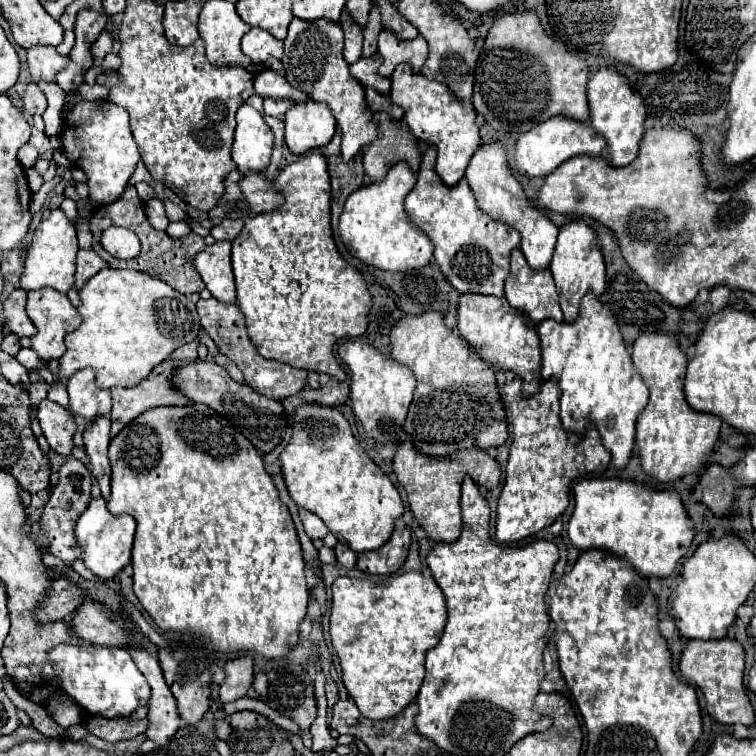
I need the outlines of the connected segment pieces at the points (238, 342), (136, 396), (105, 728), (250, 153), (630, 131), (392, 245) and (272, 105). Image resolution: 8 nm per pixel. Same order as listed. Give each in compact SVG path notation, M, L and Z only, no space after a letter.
M215 298L199 300L197 302L197 314L199 314L201 326L205 328L205 332L213 338L217 348L241 368L245 382L253 390L257 390L257 394L263 394L263 396L269 396L275 400L283 400L283 398L289 398L289 396L293 396L305 388L307 370L299 370L299 368L293 368L293 366L287 366L287 364L281 364L275 360L265 360L255 350L255 346L251 344L247 330L245 330L245 316L237 310L235 304L223 304L223 302L217 302Z
M163 362L159 364L143 382L133 388L111 388L113 410L111 410L111 438L115 438L131 420L135 420L145 410L157 406L187 406L189 398L179 394L171 386L173 368L183 362Z
M89 718L87 726L91 730L91 734L109 740L109 742L119 742L119 740L127 740L133 738L141 732L147 730L147 720L141 720L139 724L127 724L127 720L119 718L119 720L103 720L103 718Z
M243 104L237 110L237 128L235 128L235 142L233 142L233 162L241 174L247 172L263 172L269 164L273 148L273 132L263 122L263 116Z
M601 68L589 78L587 84L587 102L589 102L589 126L607 140L607 160L611 166L627 166L635 160L639 142L643 138L643 120L645 120L645 104L641 96L635 94L625 76L615 70Z
M399 162L389 170L385 180L361 186L347 198L339 218L339 238L351 256L367 266L387 272L407 272L423 268L431 262L433 244L425 238L425 234L421 234L421 230L417 230L417 226L409 222L403 210L403 200L415 186L415 180L417 178L409 166Z
M267 98L267 100L263 102L263 110L265 110L265 114L275 116L277 120L283 120L283 118L285 118L285 112L287 112L287 110L289 110L293 104L295 104L295 102L285 102L285 100L277 102L277 100Z

